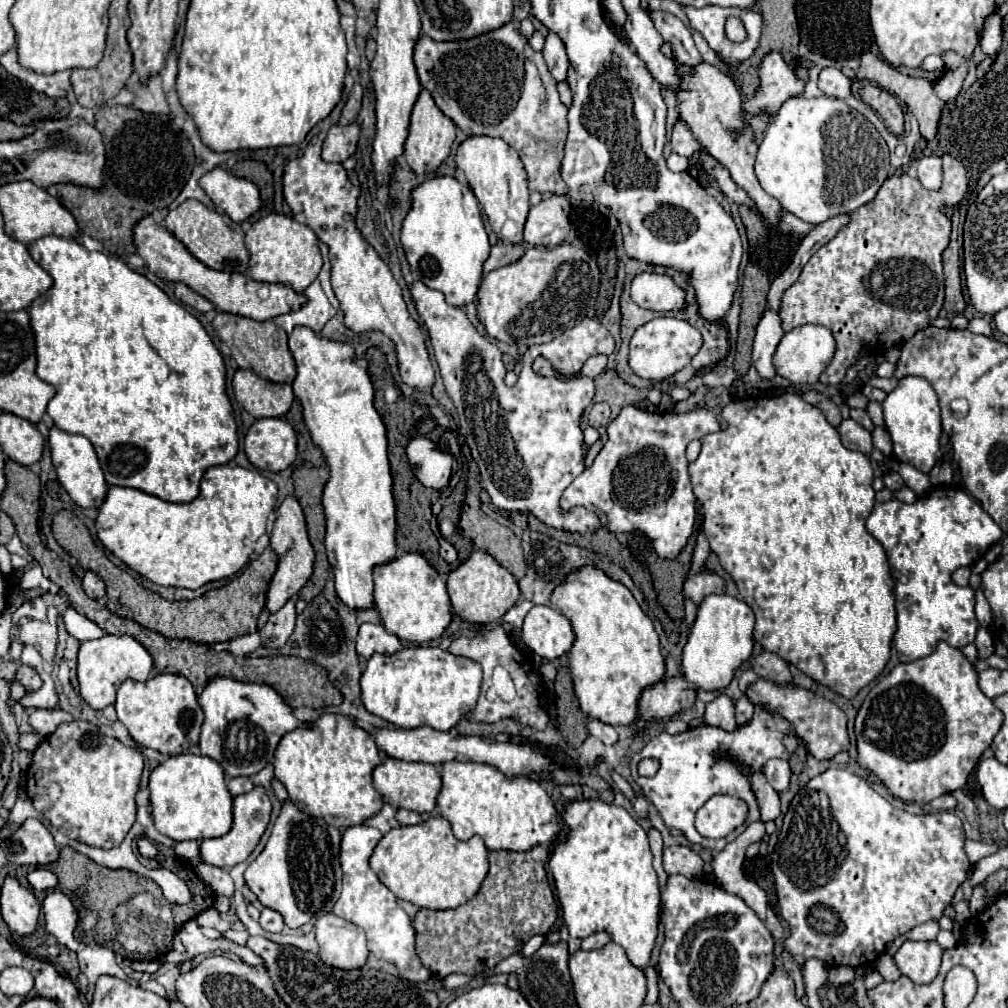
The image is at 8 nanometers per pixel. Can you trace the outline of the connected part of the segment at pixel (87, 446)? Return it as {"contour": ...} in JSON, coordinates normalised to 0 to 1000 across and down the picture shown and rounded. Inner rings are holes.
{"contour":[[[53,423],[49,427],[49,446],[51,446],[51,456],[55,462],[57,474],[61,482],[66,486],[66,490],[70,492],[70,496],[82,504],[98,504],[100,496],[104,496],[106,480],[90,438],[80,431],[68,431]]]}

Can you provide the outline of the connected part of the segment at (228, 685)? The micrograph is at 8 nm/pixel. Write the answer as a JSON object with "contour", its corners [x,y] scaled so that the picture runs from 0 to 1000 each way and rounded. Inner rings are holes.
{"contour":[[[213,673],[203,681],[201,688],[197,690],[197,698],[203,706],[203,716],[199,720],[199,732],[197,732],[197,742],[203,750],[215,754],[221,760],[223,768],[227,768],[227,770],[241,770],[241,768],[247,770],[247,768],[251,768],[251,764],[257,766],[259,762],[263,762],[269,756],[269,752],[273,748],[273,742],[275,742],[281,728],[285,728],[285,726],[289,726],[297,720],[307,720],[305,716],[297,716],[289,708],[289,702],[279,694],[279,690],[275,690],[275,687],[271,687],[271,683],[267,683],[265,679],[243,679],[243,677],[235,677],[235,675],[227,675],[227,673]],[[237,714],[257,720],[261,724],[261,730],[263,730],[261,732],[263,740],[261,740],[261,744],[257,744],[257,750],[255,750],[255,762],[247,760],[247,762],[243,762],[243,766],[241,766],[239,760],[227,758],[225,752],[221,750],[221,738],[223,738],[223,732],[225,732],[225,722],[227,722],[227,718],[237,716]]]}

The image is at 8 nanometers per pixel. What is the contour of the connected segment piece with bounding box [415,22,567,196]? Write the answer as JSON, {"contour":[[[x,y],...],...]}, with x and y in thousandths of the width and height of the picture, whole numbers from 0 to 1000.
{"contour":[[[509,22],[455,42],[432,42],[420,34],[412,46],[412,65],[418,85],[430,95],[439,97],[439,113],[445,115],[461,135],[481,133],[499,137],[515,151],[525,173],[525,188],[561,194],[563,183],[559,181],[555,167],[563,137],[563,107],[555,99],[551,79],[543,73],[541,85],[535,67],[525,54],[521,69],[523,44],[524,39],[515,34]]]}

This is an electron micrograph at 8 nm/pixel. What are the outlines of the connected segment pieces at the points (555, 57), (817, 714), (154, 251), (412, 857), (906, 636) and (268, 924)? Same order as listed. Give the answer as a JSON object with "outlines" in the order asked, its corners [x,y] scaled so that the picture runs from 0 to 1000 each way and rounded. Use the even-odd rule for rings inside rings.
{"outlines":[[[[545,32],[545,36],[541,38],[539,56],[541,56],[541,62],[543,62],[545,71],[549,73],[549,77],[553,81],[561,81],[563,79],[564,60],[563,60],[563,54],[561,54],[561,46],[559,46],[559,42],[553,34]]],[[[753,673],[749,679],[745,679],[739,688],[747,698],[749,696],[759,698],[761,702],[767,702],[767,704],[775,706],[789,720],[789,728],[801,736],[801,744],[809,752],[822,754],[830,746],[842,742],[838,706],[834,702],[830,702],[824,694],[818,694],[818,692],[814,692],[814,690],[803,687],[803,685],[791,683],[789,679],[781,679],[781,681],[775,683],[769,677],[763,677],[763,675],[757,675],[757,673]]],[[[150,212],[142,214],[132,224],[132,240],[136,244],[136,252],[142,256],[148,270],[152,270],[154,274],[158,274],[162,278],[186,282],[189,288],[193,288],[195,292],[203,294],[207,300],[217,304],[221,310],[237,312],[237,313],[245,313],[245,315],[261,319],[261,317],[269,317],[277,312],[283,312],[283,310],[293,308],[299,302],[303,302],[301,292],[295,292],[281,282],[253,280],[245,272],[225,272],[225,270],[217,270],[217,268],[203,264],[164,224],[156,222],[150,216]]],[[[428,810],[412,819],[388,821],[372,839],[366,851],[374,871],[398,893],[414,901],[443,903],[467,893],[483,869],[483,841],[475,829],[457,835],[449,829],[445,815],[439,810]]],[[[934,482],[912,492],[908,500],[898,500],[888,494],[878,500],[868,500],[868,506],[860,514],[860,526],[880,548],[890,605],[886,641],[892,655],[906,657],[922,651],[930,637],[939,637],[951,645],[963,639],[971,621],[967,613],[967,585],[949,581],[943,569],[953,562],[965,562],[993,536],[993,524],[973,500],[957,486]]],[[[263,901],[259,905],[259,911],[257,911],[257,917],[267,923],[267,925],[279,925],[281,923],[281,909],[275,905],[275,903],[269,903],[269,901]]]]}

